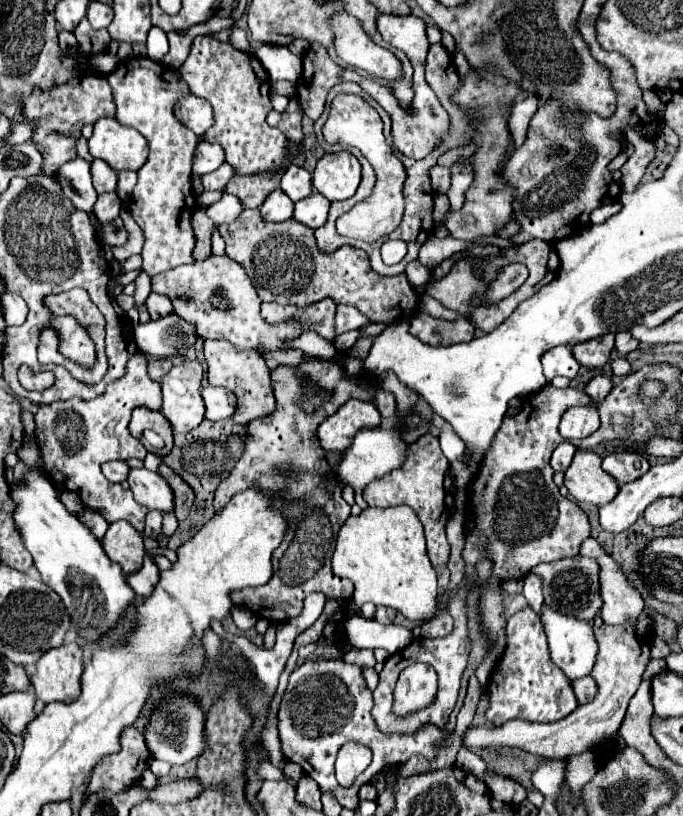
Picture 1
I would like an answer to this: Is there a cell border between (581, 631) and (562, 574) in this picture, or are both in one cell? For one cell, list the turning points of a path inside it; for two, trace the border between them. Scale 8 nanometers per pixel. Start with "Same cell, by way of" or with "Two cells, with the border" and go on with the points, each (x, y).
Two cells, with the border (543, 604), (546, 604), (547, 608), (550, 608), (555, 612), (570, 617), (575, 617), (576, 619), (588, 622)

